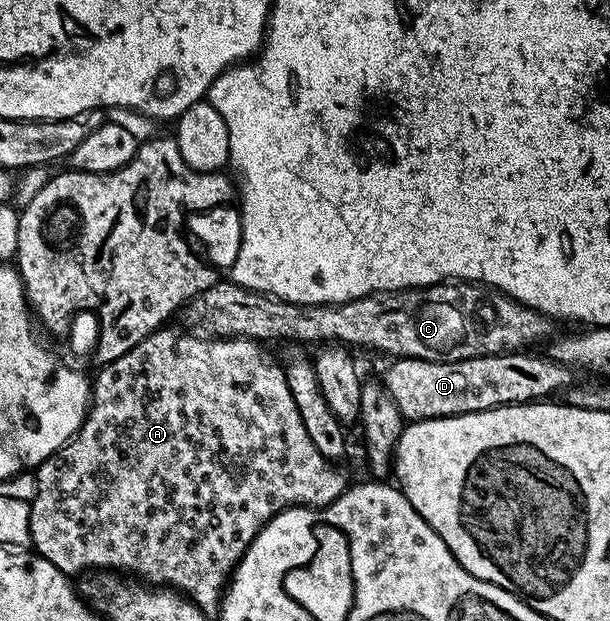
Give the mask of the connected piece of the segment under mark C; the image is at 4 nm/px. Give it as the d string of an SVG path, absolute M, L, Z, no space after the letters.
M222 278L217 284L208 286L208 290L192 297L189 304L181 309L181 316L182 324L186 327L183 329L191 336L241 338L259 342L299 340L302 344L313 346L323 342L337 342L342 346L356 344L360 348L387 352L390 358L407 356L428 362L460 362L477 356L501 356L507 352L529 349L529 344L538 344L546 339L549 341L555 335L555 321L551 317L477 282L443 282L429 284L426 288L404 288L401 292L361 296L343 304L297 304L245 288L229 278Z

